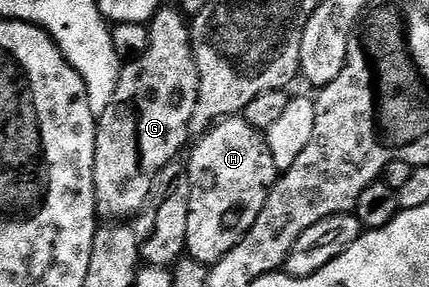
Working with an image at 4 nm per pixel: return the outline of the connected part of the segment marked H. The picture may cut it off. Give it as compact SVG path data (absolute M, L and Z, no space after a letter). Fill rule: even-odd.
M241 115L219 120L213 128L201 133L198 145L190 152L190 209L188 210L188 234L186 252L196 262L213 266L228 250L232 250L246 237L246 230L252 223L251 214L257 214L266 201L267 191L274 187L280 173L272 158L265 135L253 128Z

